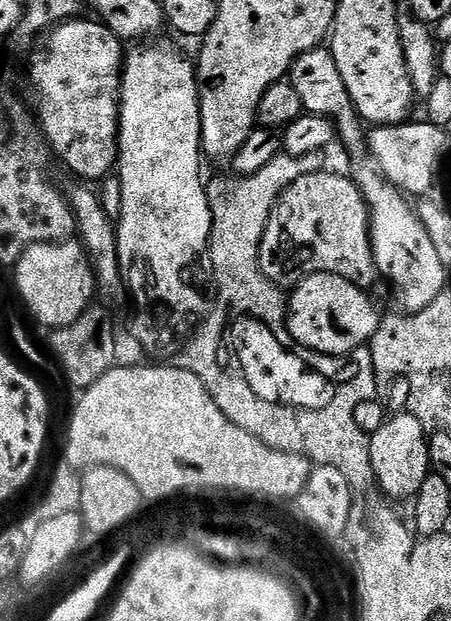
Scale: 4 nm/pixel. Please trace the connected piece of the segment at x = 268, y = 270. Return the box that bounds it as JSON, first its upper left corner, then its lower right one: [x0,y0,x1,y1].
[260,171,378,290]

